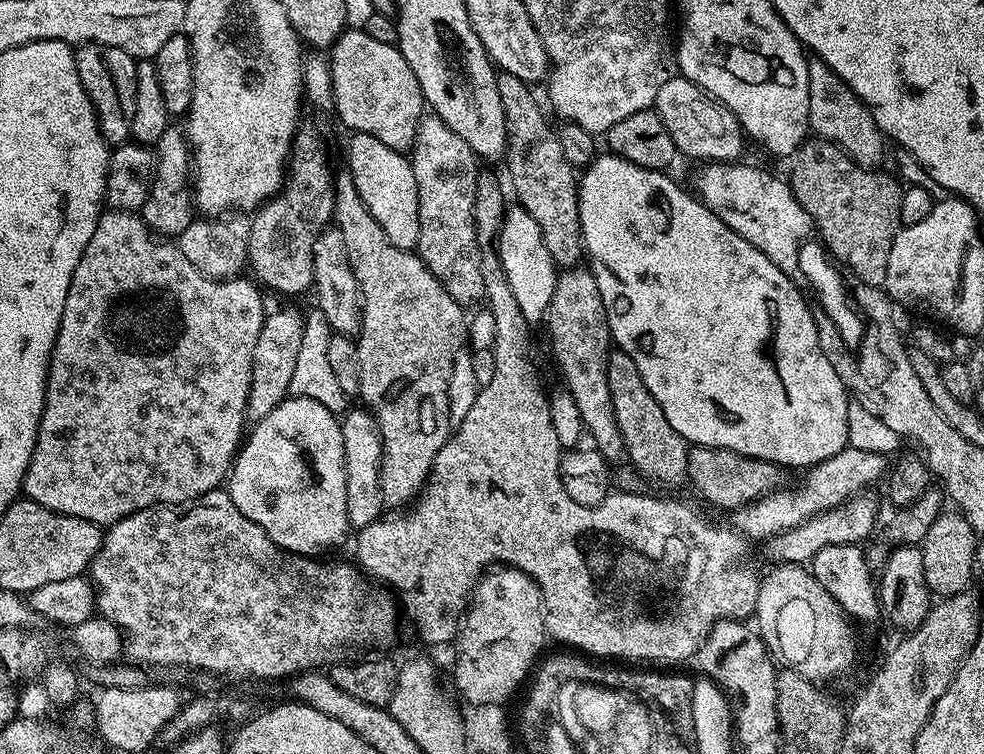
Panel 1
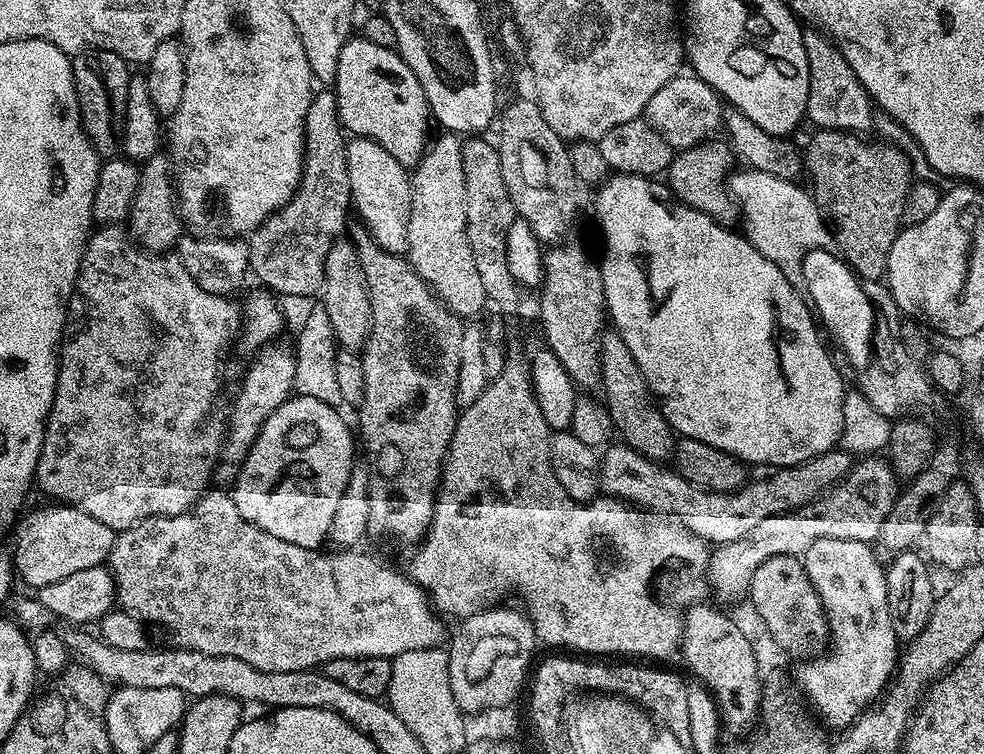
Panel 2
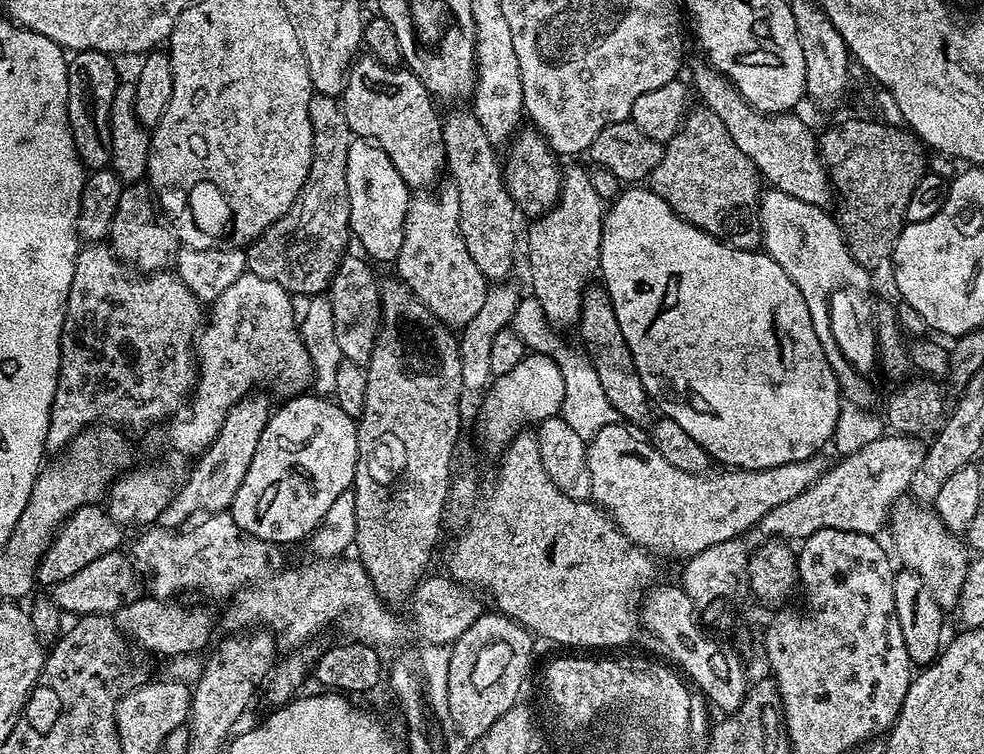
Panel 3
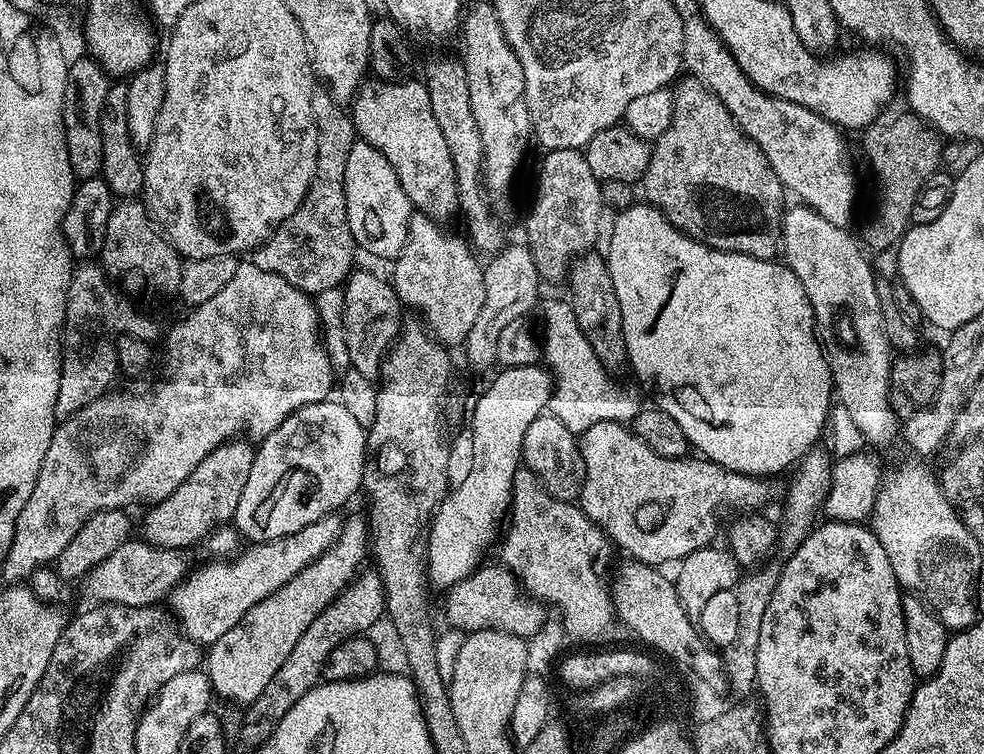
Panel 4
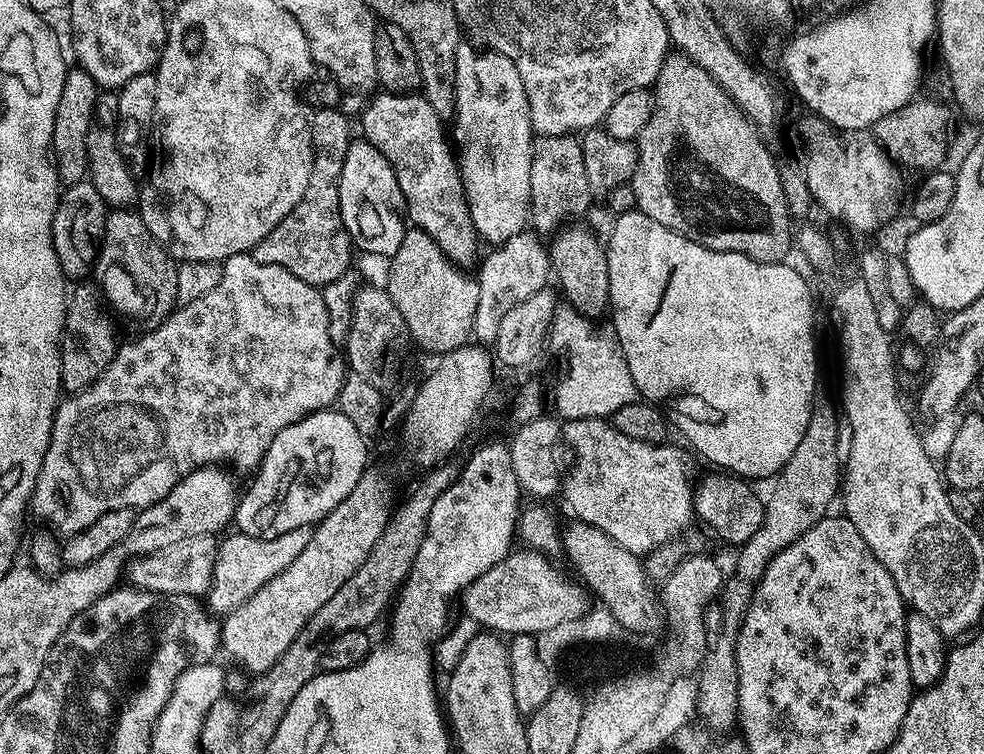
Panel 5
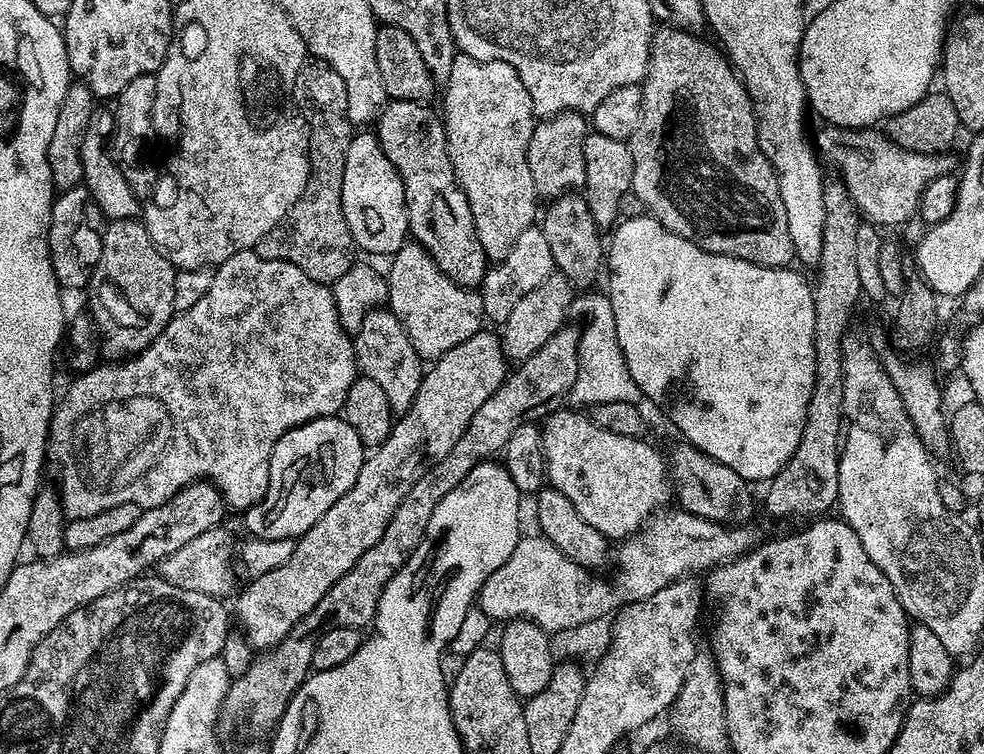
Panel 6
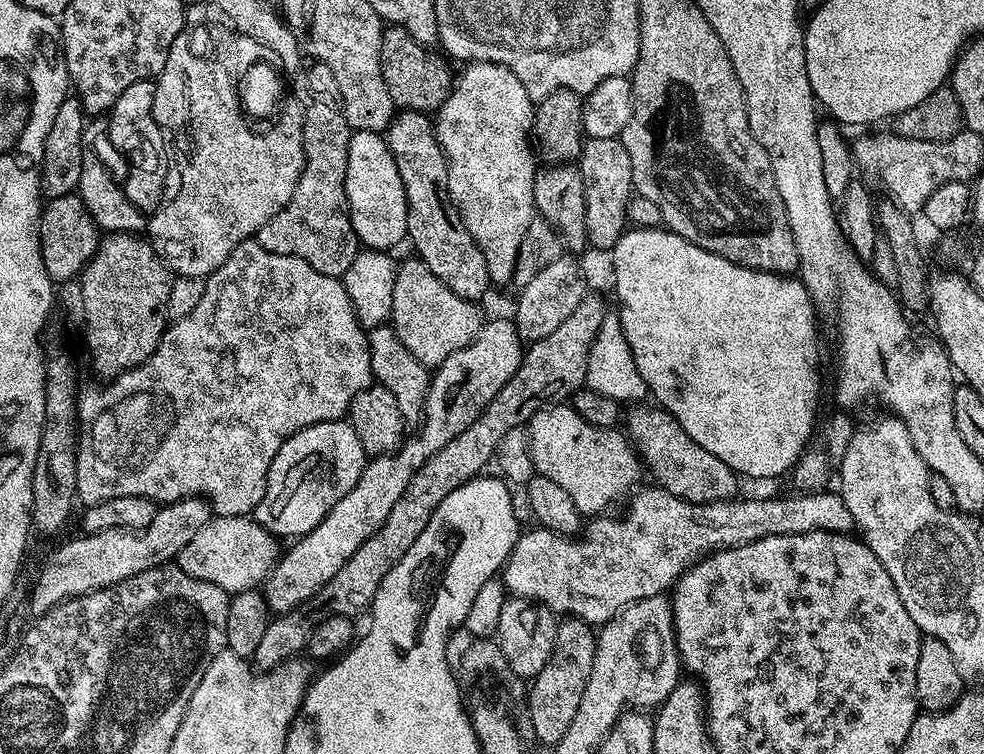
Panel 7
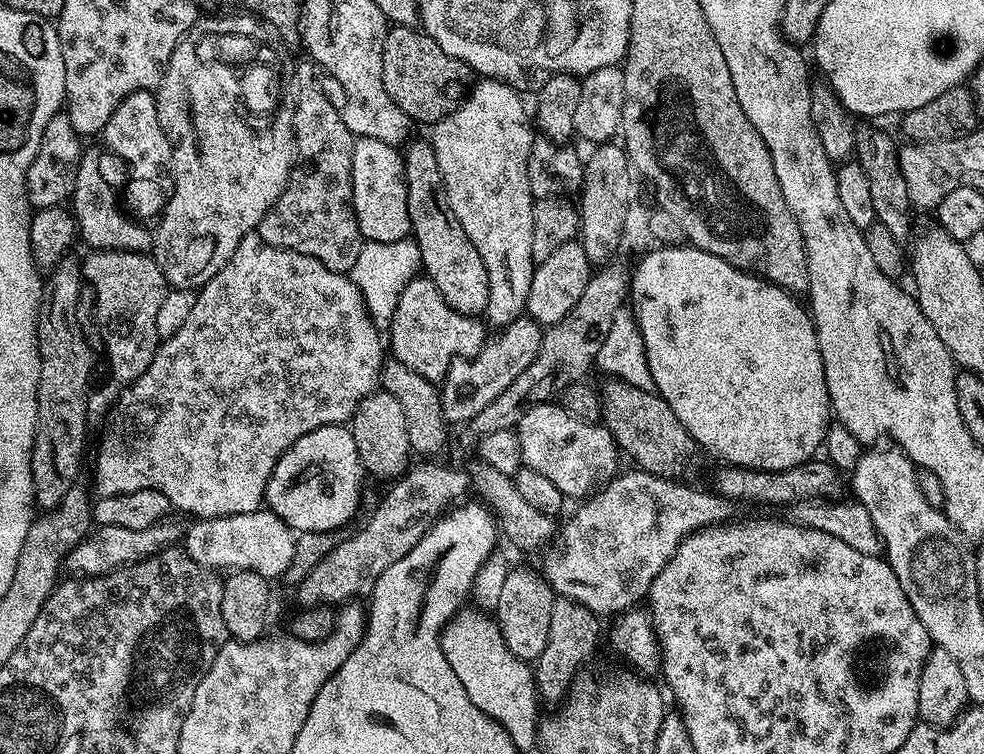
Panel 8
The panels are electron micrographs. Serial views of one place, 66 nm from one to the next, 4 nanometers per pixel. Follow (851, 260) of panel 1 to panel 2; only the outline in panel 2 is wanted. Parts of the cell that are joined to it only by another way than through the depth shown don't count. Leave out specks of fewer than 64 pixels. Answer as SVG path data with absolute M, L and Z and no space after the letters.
M822 128L813 133L808 140L808 149L802 152L802 168L806 176L808 172L808 180L812 183L810 193L830 225L834 233L834 244L840 247L839 255L849 268L861 281L880 280L885 275L891 246L902 229L902 205L914 183L912 168L907 158L892 144L875 144L868 140L872 138L854 132L839 132L833 128Z

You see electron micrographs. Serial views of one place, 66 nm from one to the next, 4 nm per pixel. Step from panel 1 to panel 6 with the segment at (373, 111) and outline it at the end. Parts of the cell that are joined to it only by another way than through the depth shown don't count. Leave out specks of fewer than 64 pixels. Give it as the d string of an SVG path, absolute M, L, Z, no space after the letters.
M392 100L384 105L374 124L374 135L380 141L386 158L398 170L404 183L404 197L408 211L408 230L411 239L424 247L434 258L438 270L446 274L460 288L479 289L488 273L490 261L482 250L482 242L478 242L478 234L474 230L474 218L470 214L470 206L466 202L466 194L456 183L456 171L450 162L448 143L444 133L444 121L428 109L427 103L419 100Z

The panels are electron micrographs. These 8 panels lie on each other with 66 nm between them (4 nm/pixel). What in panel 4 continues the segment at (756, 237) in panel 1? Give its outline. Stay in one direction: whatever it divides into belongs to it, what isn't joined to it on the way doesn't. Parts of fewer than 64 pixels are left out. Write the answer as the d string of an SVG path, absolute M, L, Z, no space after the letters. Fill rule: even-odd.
M808 205L794 206L783 213L780 221L782 258L798 282L802 282L812 303L812 314L816 317L818 335L832 375L835 399L839 407L850 410L850 418L854 418L869 445L888 444L898 436L898 417L892 411L888 393L894 349L886 338L876 289L877 275L864 256L861 243L856 242L849 229L827 221ZM840 308L849 312L857 352L851 352L851 347L838 342L834 318L841 315Z

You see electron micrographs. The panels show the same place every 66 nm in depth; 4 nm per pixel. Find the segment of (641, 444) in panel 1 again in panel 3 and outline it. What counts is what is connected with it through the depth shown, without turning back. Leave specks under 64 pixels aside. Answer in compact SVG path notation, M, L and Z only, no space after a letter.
M590 286L585 290L578 331L581 340L579 343L591 360L598 374L598 382L602 382L602 391L606 393L610 406L614 406L617 417L632 426L644 423L647 425L653 419L654 408L642 378L638 378L638 366L634 366L634 354L630 354L626 338L622 338L622 326L618 326L614 306L610 302L607 290L602 286Z

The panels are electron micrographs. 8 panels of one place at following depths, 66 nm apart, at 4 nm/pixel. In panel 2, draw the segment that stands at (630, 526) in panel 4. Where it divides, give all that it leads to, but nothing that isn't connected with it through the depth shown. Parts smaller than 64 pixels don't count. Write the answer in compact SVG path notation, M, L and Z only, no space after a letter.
M616 442L603 449L600 460L600 486L609 497L623 500L625 504L649 514L675 518L685 528L708 541L709 545L719 546L743 540L764 518L794 511L817 496L823 496L844 479L853 465L852 453L833 450L818 454L804 464L775 469L771 473L773 476L768 476L765 480L752 480L737 491L715 492L689 484L677 471L667 472L664 466L638 454L638 450L634 450L629 444Z

